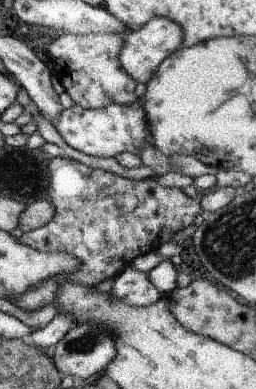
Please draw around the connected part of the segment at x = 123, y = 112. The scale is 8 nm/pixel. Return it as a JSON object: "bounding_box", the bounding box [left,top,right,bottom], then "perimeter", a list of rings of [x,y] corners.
{"bounding_box":[52,98,154,158],"perimeter":[[[140,98],[129,105],[111,104],[101,109],[85,109],[74,105],[64,109],[59,120],[52,124],[69,146],[88,156],[108,158],[129,152],[140,157],[140,150],[148,142],[154,146],[145,108]]]}

